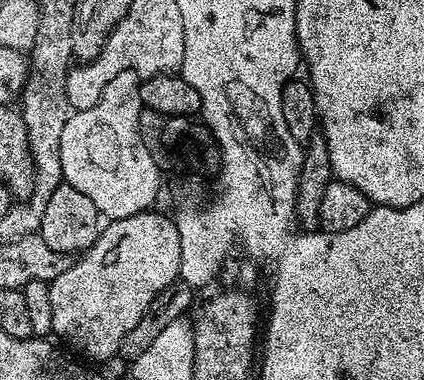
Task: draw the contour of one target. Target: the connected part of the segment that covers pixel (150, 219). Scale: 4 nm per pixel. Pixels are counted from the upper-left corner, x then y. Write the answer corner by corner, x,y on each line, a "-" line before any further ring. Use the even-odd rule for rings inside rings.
145,211
126,219
109,220
101,228
98,240
79,254
62,275
50,282
50,304
54,314
52,333
60,336
65,346
73,345
78,352
93,357
96,363
119,354
122,339
126,339
134,323
142,319
146,307
150,307
157,295
180,276
182,243
178,227
171,216
163,217
156,212

